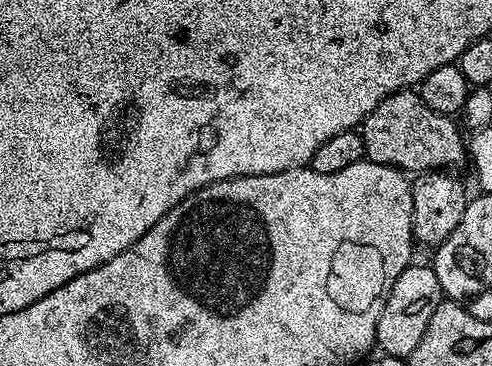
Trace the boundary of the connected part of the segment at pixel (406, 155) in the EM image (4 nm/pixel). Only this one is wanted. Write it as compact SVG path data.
M398 90L389 95L363 119L363 152L368 162L396 166L404 172L450 171L468 161L464 135L459 135L454 117L433 112L414 90Z

